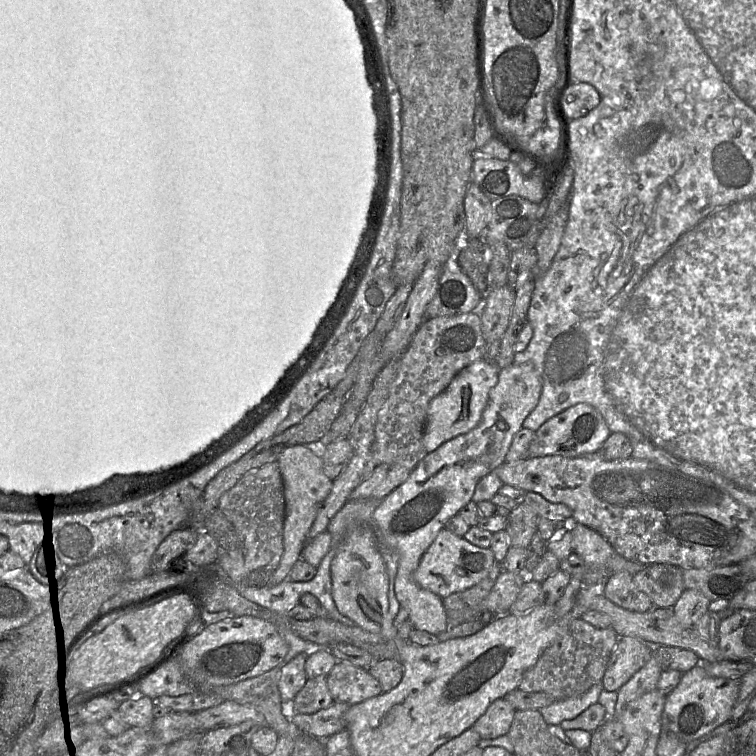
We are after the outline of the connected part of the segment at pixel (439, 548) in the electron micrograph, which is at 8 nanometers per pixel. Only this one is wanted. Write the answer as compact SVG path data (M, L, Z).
M442 529L423 554L413 578L421 588L443 599L480 583L487 577L495 563L494 554L490 548L477 547L464 537Z

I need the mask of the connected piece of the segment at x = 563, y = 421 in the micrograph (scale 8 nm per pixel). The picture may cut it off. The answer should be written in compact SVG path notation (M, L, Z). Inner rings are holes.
M577 404L547 420L536 432L527 458L561 455L578 457L599 452L612 432L600 412L589 404Z

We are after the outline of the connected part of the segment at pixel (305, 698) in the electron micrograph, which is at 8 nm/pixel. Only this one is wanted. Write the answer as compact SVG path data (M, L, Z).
M325 675L308 678L290 704L285 704L294 714L313 714L334 702Z

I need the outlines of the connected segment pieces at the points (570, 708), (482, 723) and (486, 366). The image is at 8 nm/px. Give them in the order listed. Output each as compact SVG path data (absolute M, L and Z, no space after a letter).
M598 683L580 696L554 701L539 711L548 725L560 725L562 721L572 720L589 706L598 703L602 690L602 684Z
M500 698L489 705L472 728L481 739L495 739L508 734L514 714L514 708L509 702Z
M489 359L478 360L461 370L449 386L432 399L427 410L423 435L423 446L427 454L479 424L488 404L490 391L498 382L500 370Z

